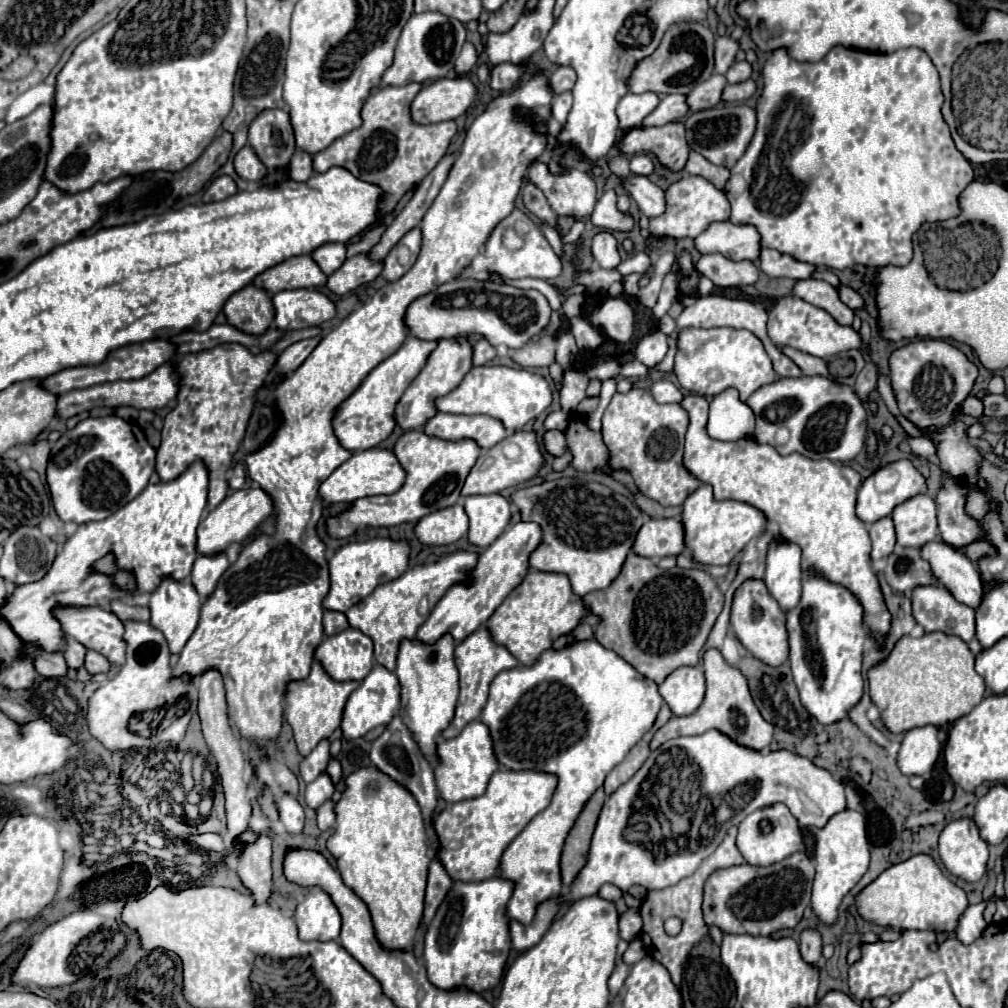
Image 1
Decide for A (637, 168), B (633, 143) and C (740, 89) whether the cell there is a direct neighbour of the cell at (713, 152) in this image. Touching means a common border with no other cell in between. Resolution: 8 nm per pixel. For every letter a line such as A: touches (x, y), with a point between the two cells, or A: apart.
A: apart
B: touches (685, 136)
C: touches (733, 102)

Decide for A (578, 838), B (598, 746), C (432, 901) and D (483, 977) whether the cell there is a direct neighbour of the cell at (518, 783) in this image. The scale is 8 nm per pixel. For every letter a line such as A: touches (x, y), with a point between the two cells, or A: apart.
A: apart
B: touches (535, 814)
C: touches (444, 868)
D: touches (476, 881)

